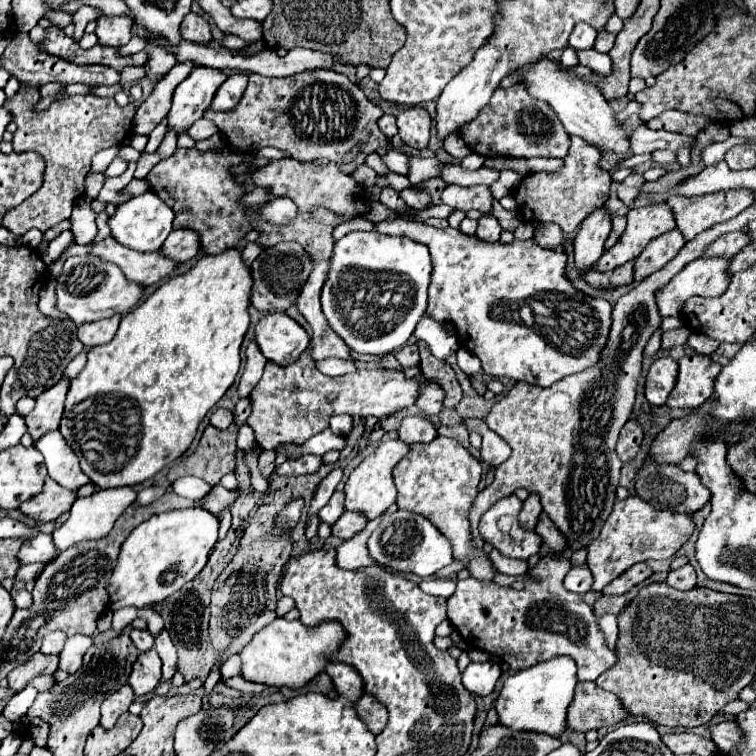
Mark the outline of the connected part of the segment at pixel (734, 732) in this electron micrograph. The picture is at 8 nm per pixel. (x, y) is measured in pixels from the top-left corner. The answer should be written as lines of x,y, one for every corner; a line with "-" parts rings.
722,721
712,727
712,741
722,751
732,751
742,741
742,729
736,721

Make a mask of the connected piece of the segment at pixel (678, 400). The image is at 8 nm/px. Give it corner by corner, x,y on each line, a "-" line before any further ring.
708,355
682,357
678,365
680,375
676,387
668,395
666,405
670,409
694,409
712,397
720,365
714,363

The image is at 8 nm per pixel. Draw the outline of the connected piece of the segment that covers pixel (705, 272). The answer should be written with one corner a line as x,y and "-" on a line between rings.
696,259
676,273
668,285
656,291
660,315
680,315
684,303
694,297
716,297
726,291
730,283
728,259

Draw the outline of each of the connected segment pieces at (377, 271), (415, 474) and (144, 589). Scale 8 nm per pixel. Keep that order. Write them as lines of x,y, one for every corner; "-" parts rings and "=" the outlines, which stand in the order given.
352,231
336,241
320,301
334,333
356,353
386,355
400,349
426,311
430,251
408,237
=
436,437
432,443
414,443
410,453
394,467
392,475
398,489
398,509
408,509
428,517
452,543
454,559
462,561
474,579
494,583
498,569
494,567
490,555
474,545
468,519
470,507
478,497
480,461
474,459
474,455
468,453
456,439
=
200,507
158,513
152,519
138,525
124,541
120,557
118,557
118,565
110,577
110,585
108,585
110,609
122,609
122,607
130,607
130,605
144,607
150,603
160,603
166,597
170,597
172,593
176,593
180,587
184,587
188,581
192,581
204,569
210,549
218,541
218,529
220,529
218,517

